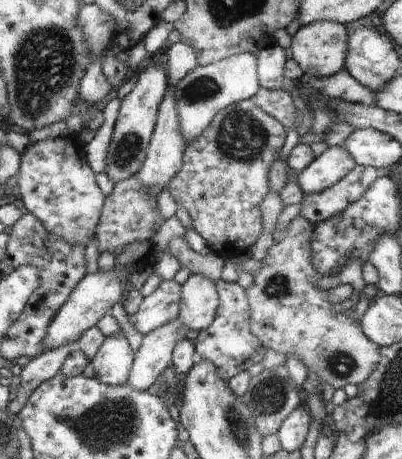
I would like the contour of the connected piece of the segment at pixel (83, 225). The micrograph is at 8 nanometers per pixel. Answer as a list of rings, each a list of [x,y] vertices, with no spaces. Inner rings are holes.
[[[80,135],[47,138],[27,145],[20,153],[21,163],[16,195],[28,213],[43,222],[48,232],[70,244],[91,242],[97,236],[106,197],[99,190],[93,169],[86,156],[85,142]]]

